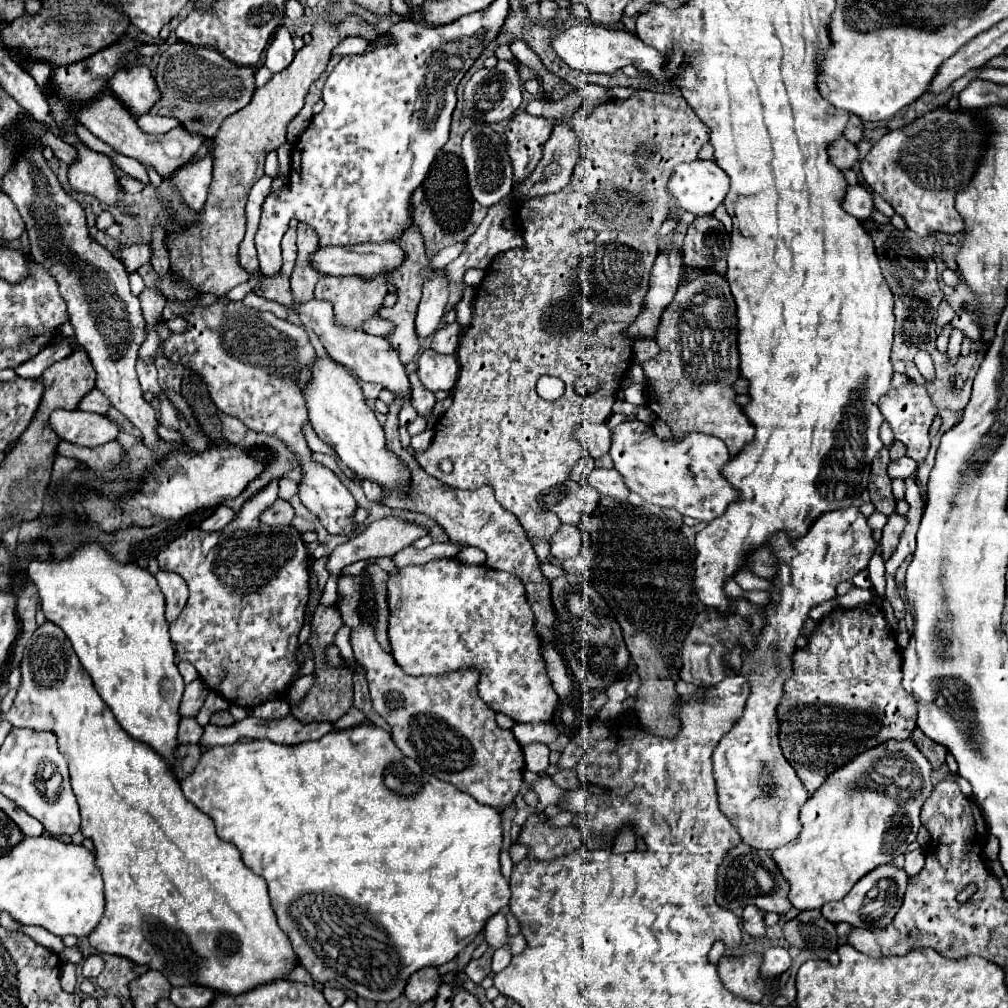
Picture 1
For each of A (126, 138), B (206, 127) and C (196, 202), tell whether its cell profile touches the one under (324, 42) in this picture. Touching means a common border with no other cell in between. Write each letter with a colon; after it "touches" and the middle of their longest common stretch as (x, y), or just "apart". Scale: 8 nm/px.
A: touches (198, 148)
B: touches (232, 113)
C: touches (210, 180)

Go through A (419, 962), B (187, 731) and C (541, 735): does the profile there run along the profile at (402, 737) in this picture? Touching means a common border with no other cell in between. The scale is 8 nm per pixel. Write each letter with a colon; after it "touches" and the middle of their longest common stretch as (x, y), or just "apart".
A: touches (439, 777)
B: apart
C: touches (515, 738)

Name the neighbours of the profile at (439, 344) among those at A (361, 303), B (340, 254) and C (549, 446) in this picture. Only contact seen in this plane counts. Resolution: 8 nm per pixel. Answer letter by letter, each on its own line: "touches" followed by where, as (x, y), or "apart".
A: apart
B: apart
C: touches (458, 342)

